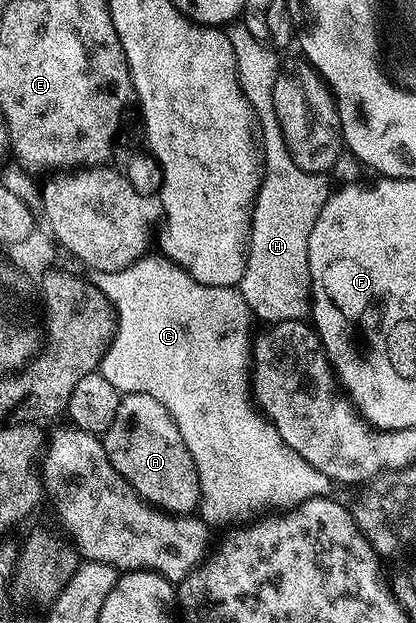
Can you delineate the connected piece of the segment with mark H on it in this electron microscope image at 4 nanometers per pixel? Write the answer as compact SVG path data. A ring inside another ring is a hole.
M243 23L229 24L226 32L230 39L230 47L234 47L236 78L242 87L242 95L246 95L246 99L252 105L264 151L264 175L260 178L260 190L256 192L256 204L250 209L250 236L246 242L246 260L242 265L244 274L240 277L238 288L242 299L246 299L248 310L252 312L257 322L304 321L312 307L308 240L310 231L314 231L314 223L318 223L318 215L322 215L322 207L329 199L330 177L327 172L311 173L296 167L283 141L282 127L274 109L274 83L282 64L281 58L276 58L279 57L277 50L254 39L254 35L250 35L250 31Z

